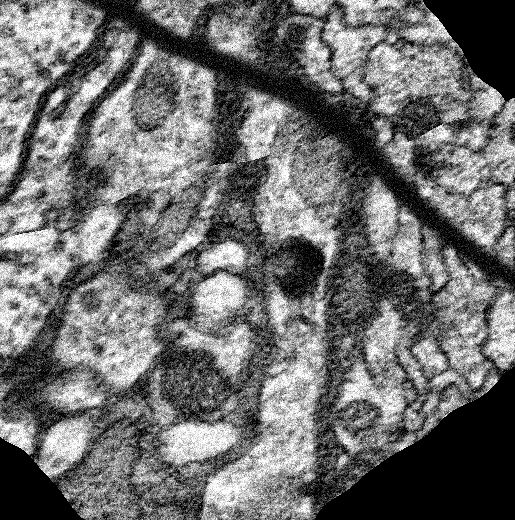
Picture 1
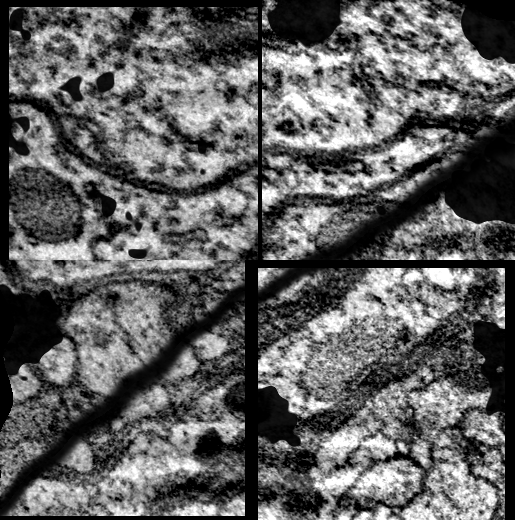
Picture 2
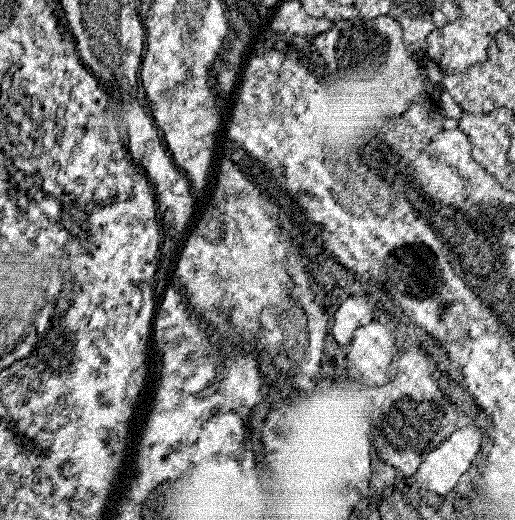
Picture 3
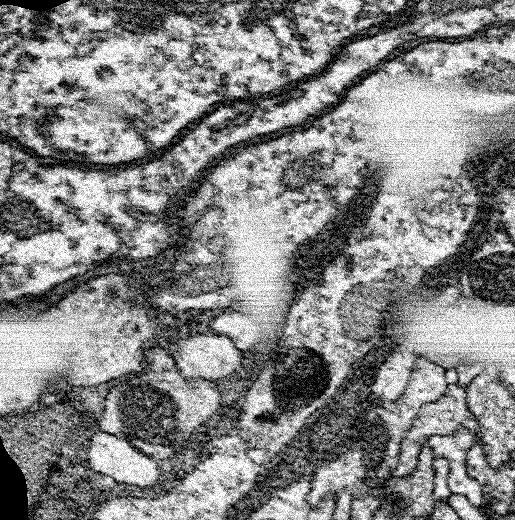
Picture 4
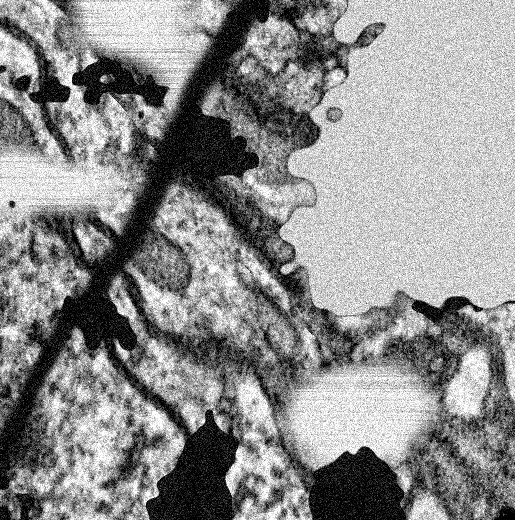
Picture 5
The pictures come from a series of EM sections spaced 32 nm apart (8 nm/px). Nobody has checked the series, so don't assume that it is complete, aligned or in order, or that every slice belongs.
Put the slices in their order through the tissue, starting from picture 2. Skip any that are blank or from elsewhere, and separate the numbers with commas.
2, 5, 1, 3, 4

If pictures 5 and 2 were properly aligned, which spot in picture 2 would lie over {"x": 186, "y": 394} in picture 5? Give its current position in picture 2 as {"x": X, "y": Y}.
{"x": 222, "y": 208}

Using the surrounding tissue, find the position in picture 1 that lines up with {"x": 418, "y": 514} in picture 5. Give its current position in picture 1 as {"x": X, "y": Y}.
{"x": 74, "y": 425}

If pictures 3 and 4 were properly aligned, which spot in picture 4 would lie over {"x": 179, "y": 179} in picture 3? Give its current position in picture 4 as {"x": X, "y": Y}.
{"x": 335, "y": 96}

